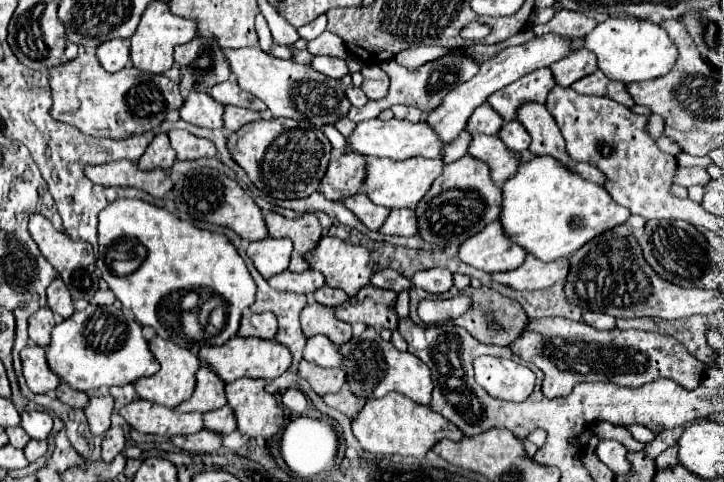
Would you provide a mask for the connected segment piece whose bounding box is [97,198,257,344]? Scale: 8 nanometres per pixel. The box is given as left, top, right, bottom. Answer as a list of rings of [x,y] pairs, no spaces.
[[[119,198],[103,208],[97,230],[97,268],[123,308],[129,308],[143,326],[151,326],[159,336],[171,338],[173,328],[159,320],[161,300],[177,290],[209,288],[227,302],[227,324],[221,330],[219,344],[237,334],[241,312],[253,304],[257,286],[227,236],[199,230],[197,226],[179,220],[165,208],[127,198]]]

